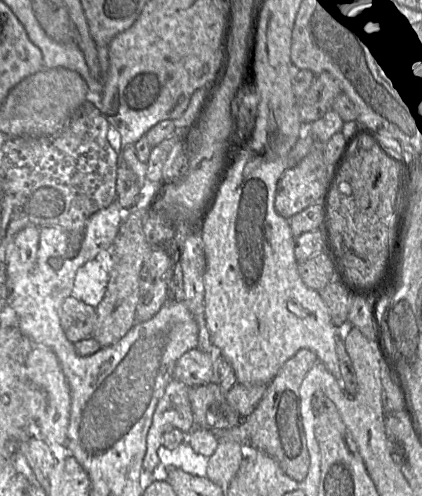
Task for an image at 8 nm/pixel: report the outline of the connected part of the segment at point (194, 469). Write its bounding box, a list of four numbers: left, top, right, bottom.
[157,442,208,478]

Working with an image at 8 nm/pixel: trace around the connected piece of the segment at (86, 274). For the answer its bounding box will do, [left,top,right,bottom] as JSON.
[70,249,113,308]

